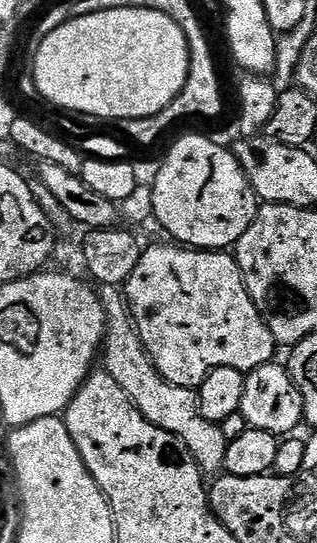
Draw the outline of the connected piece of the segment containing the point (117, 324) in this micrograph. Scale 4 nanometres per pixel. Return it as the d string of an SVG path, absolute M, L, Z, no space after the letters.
M101 284L98 285L97 291L107 319L107 332L103 335L101 349L102 367L121 386L121 390L129 394L129 398L135 403L137 410L141 410L145 419L153 422L153 426L185 442L189 454L193 454L201 471L205 474L222 473L227 449L227 439L222 427L218 424L210 424L203 417L199 409L199 397L192 389L173 386L156 370L151 355L141 342L137 322L131 317L127 307L127 297L121 291L120 285Z

